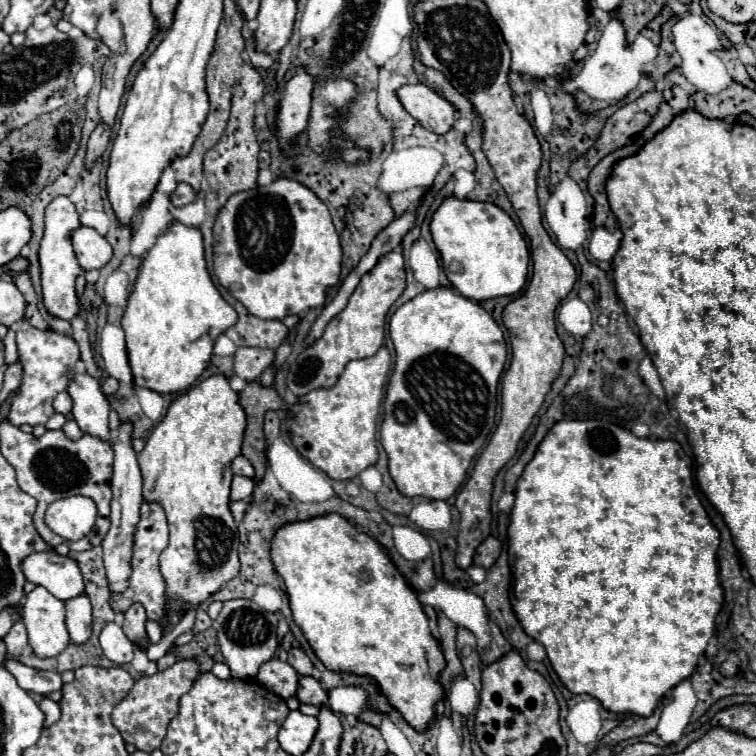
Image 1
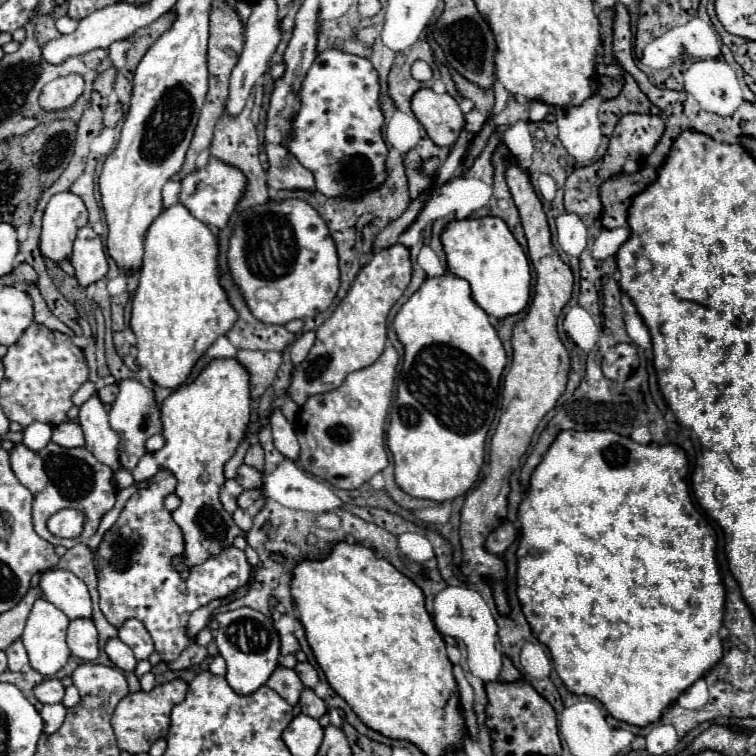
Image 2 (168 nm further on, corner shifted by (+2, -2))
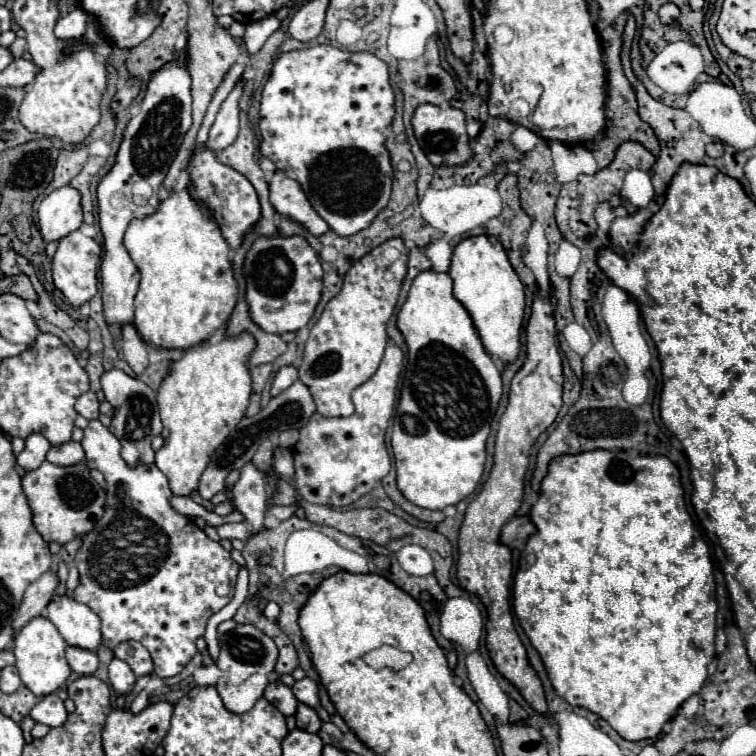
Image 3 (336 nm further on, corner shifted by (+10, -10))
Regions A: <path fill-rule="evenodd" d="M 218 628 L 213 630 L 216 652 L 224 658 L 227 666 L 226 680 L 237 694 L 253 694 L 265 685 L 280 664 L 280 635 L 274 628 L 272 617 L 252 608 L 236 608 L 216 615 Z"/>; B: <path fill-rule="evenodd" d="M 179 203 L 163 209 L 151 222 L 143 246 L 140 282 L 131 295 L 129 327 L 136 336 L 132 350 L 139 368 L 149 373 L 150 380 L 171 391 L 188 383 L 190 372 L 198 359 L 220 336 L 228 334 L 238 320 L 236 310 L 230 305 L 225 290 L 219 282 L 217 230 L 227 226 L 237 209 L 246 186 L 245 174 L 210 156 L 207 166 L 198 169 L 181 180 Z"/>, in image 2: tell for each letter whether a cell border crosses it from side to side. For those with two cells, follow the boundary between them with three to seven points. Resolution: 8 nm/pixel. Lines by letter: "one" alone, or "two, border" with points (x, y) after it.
A: one
B: two, border (179, 203), (195, 217), (216, 230)

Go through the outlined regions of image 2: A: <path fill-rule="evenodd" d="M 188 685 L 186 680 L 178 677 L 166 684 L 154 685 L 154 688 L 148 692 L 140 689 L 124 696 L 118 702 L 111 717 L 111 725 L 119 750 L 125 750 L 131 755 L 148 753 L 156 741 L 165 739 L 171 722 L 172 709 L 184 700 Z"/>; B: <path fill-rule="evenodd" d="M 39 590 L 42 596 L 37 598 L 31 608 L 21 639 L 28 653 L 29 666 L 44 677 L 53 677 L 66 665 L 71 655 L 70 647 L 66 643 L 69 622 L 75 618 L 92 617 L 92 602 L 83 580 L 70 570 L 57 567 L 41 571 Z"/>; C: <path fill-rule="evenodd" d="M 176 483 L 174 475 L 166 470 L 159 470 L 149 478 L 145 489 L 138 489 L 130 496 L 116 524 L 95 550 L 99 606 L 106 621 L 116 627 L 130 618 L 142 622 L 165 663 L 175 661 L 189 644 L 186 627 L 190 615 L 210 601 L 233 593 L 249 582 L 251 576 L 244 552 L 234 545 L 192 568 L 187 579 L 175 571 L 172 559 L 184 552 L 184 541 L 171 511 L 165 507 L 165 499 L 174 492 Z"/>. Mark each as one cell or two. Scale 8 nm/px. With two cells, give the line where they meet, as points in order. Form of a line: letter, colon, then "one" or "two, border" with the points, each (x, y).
A: one
B: two, border (42, 595), (56, 606), (71, 620)
C: one

